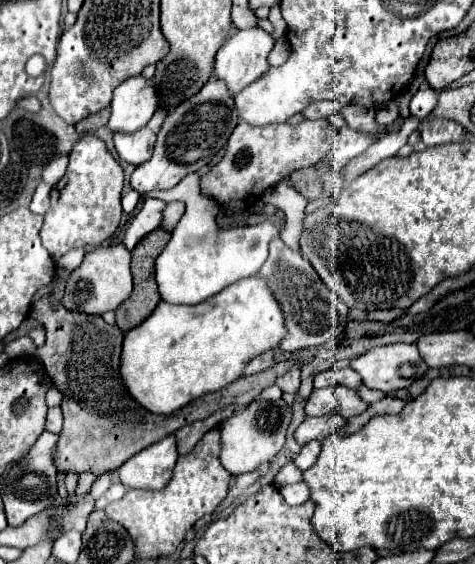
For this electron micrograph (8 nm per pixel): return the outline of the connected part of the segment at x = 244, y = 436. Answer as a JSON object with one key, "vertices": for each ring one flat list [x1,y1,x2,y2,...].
{"vertices":[[253,400,249,406,245,406,241,412,235,410,233,416,223,420,219,424,221,432,221,464,233,474,245,474,261,466,263,462,271,462,275,454,285,444,285,432,291,422,291,410,283,400,267,402,265,400]]}

